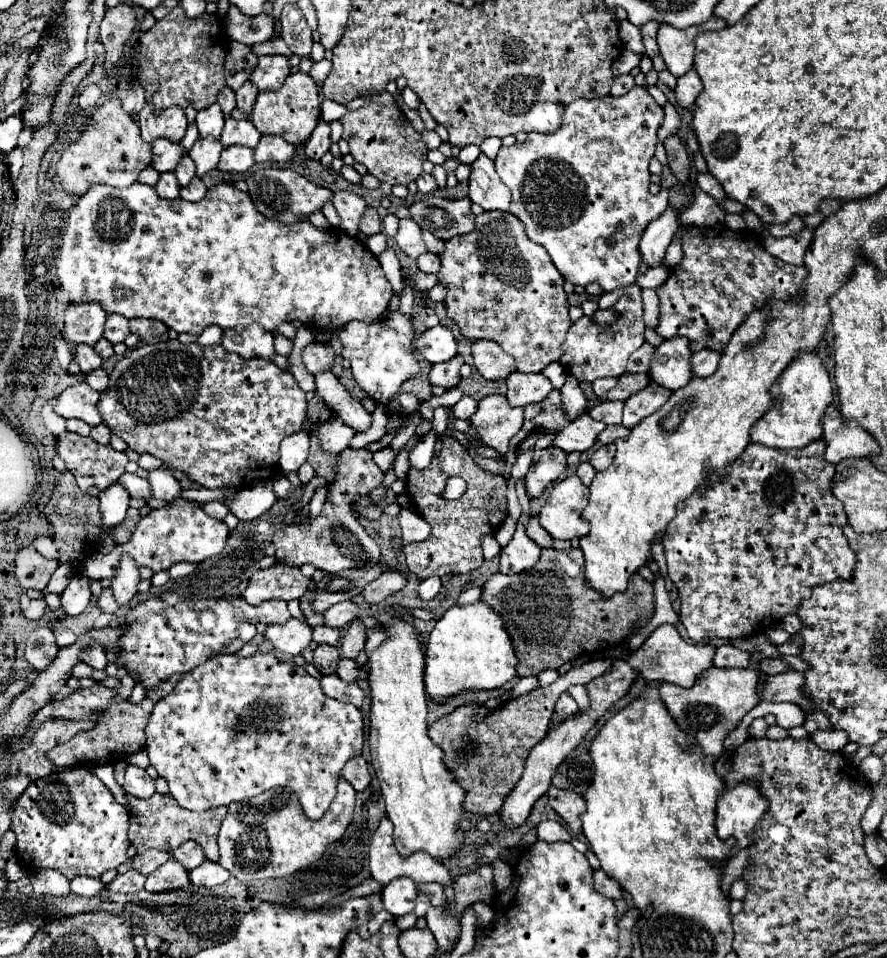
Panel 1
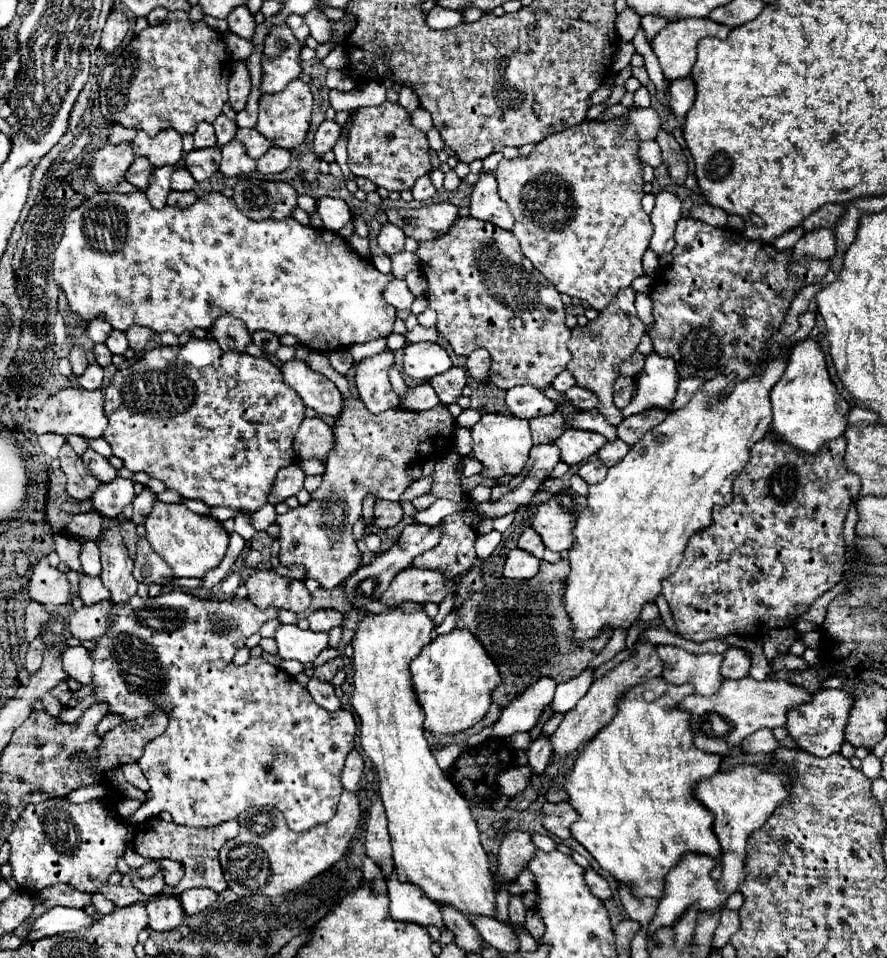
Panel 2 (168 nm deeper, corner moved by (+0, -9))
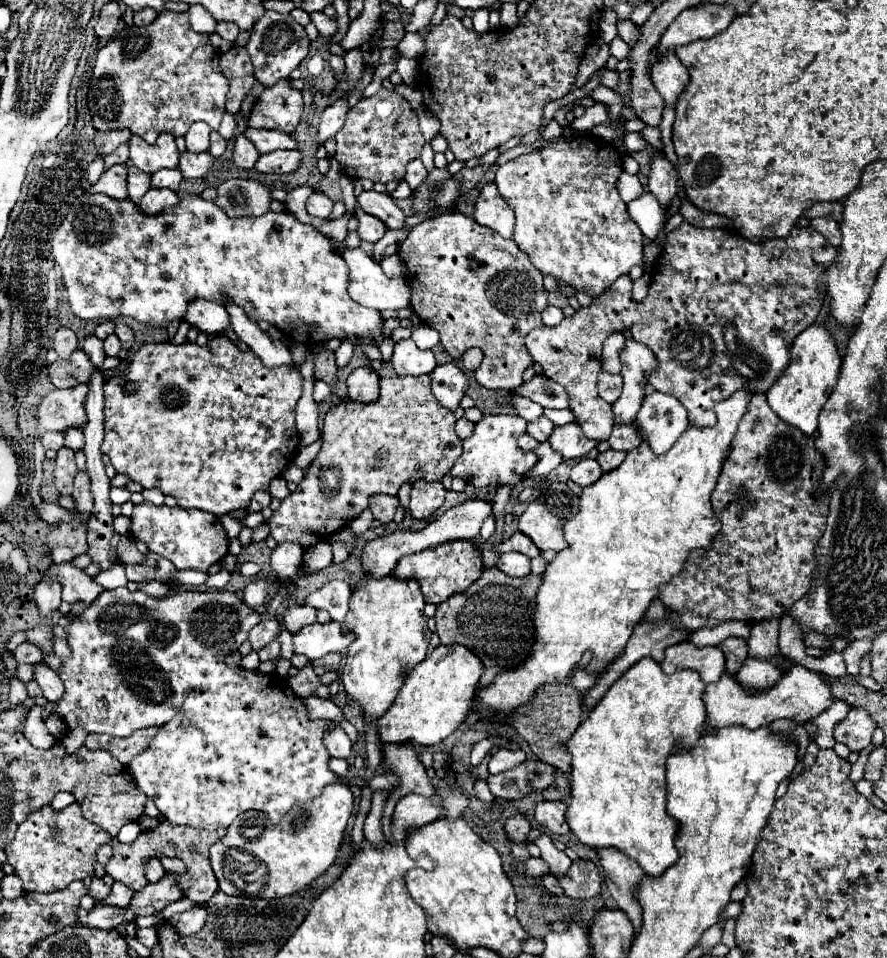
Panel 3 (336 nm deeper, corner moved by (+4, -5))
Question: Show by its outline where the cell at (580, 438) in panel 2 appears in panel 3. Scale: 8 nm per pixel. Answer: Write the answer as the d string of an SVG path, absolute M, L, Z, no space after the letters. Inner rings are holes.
M567 424L567 426L557 426L549 438L549 444L553 450L557 450L563 460L573 460L585 456L589 450L597 448L597 440L591 440L583 434L579 424Z

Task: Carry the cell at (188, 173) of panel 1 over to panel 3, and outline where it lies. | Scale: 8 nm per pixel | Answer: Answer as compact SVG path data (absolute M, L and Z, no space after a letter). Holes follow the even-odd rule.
M171 168L171 170L159 170L151 176L151 186L153 188L169 188L169 190L177 190L179 184L181 184L183 176L177 168Z

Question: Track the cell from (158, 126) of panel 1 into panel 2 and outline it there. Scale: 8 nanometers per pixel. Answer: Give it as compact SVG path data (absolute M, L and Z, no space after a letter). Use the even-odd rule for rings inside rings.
M167 128L159 132L157 136L149 138L145 132L137 132L135 140L131 142L135 156L147 158L155 168L177 164L183 158L183 148L181 148L181 134Z

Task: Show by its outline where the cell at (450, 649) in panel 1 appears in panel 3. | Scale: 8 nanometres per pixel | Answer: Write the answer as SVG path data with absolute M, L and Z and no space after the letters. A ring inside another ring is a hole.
M439 644L423 662L405 674L395 702L385 716L379 718L379 738L383 742L415 742L423 746L441 744L467 720L483 672L481 660L465 646Z

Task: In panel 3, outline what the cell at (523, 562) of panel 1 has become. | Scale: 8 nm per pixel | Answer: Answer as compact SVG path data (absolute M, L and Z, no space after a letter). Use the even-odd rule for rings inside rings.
M507 552L507 554L501 554L499 560L497 560L497 568L501 572L505 572L507 576L527 576L531 572L529 568L529 558L523 556L521 552Z

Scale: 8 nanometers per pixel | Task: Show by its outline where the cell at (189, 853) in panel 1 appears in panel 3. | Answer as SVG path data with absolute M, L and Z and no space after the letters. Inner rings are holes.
M149 858L145 862L145 876L149 882L159 882L163 878L163 874L165 874L165 868L161 866L161 862L157 858Z

